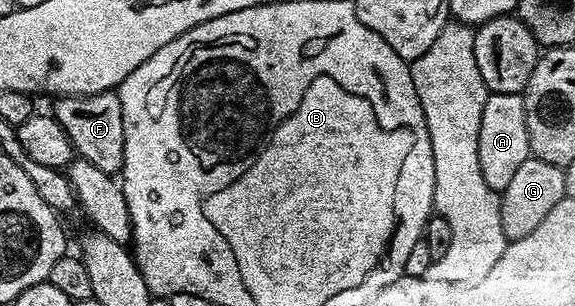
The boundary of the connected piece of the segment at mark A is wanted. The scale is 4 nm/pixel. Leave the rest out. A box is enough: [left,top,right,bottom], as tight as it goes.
[478,94,531,193]

